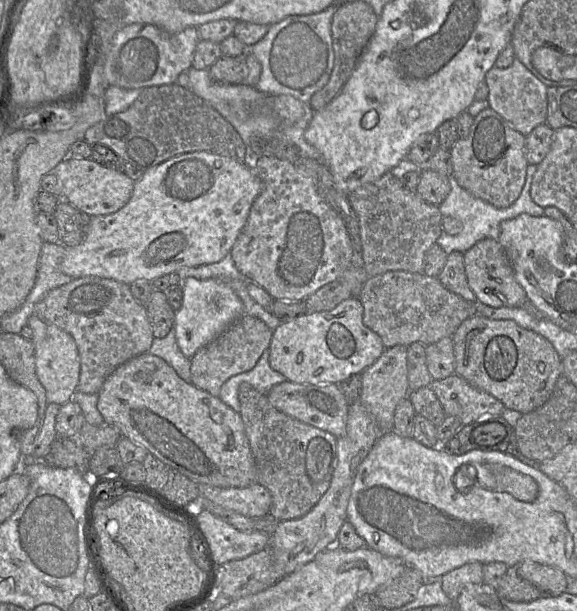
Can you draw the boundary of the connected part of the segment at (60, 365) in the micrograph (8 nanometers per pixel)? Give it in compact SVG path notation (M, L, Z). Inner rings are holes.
M34 314L27 325L32 331L36 375L45 389L47 402L63 405L71 400L79 384L80 358L77 345L69 333Z

